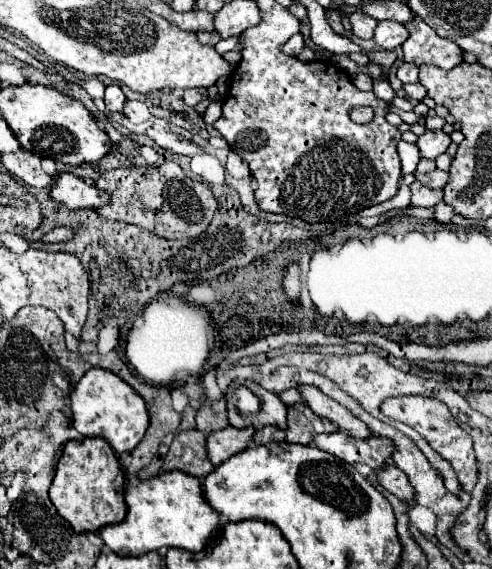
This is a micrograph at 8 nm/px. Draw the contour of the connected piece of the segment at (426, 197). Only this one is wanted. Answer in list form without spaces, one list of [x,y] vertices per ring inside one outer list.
[[[418,180],[410,186],[412,190],[412,206],[422,206],[422,208],[434,208],[442,200],[442,192],[436,192],[432,188],[424,188]]]

